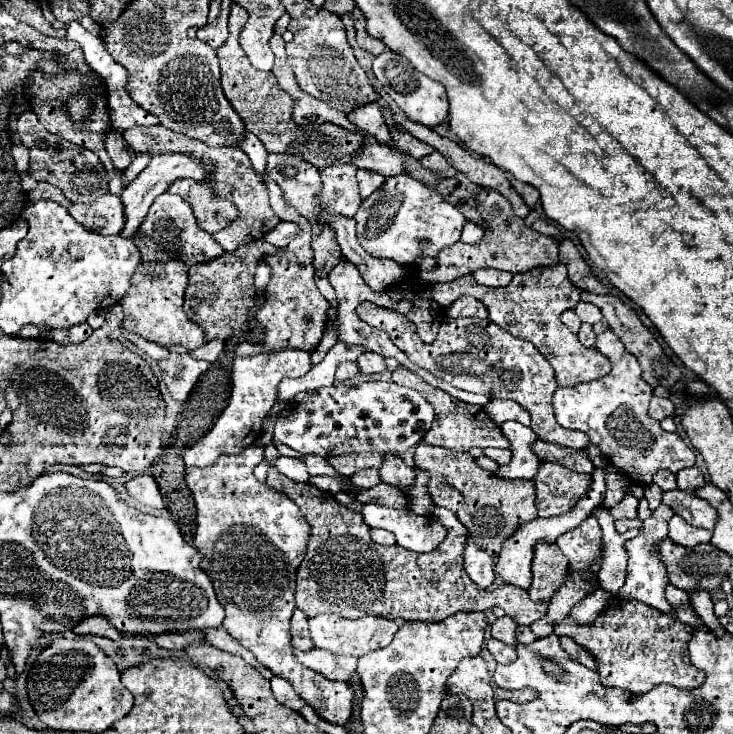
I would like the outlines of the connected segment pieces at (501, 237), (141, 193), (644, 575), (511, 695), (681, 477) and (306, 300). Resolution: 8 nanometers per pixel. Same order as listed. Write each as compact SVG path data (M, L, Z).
M483 189L477 197L479 201L479 213L489 225L489 233L485 233L483 241L479 245L465 245L465 243L455 243L447 249L443 249L437 255L437 269L429 273L419 273L419 277L425 283L441 283L441 281L453 281L465 273L473 273L475 269L481 267L495 267L495 269L505 269L511 273L523 273L531 271L539 265L555 265L557 263L557 239L547 237L537 233L535 229L529 229L521 217L513 213L511 203L495 193Z
M165 153L165 155L153 155L151 163L127 185L127 189L121 195L121 201L125 205L125 227L123 227L123 237L131 237L141 221L145 219L145 213L149 211L153 199L161 193L167 191L167 187L171 185L171 181L181 179L181 177L189 177L189 179L207 179L209 177L209 169L211 169L211 161L195 161L195 157L187 157L187 153Z
M659 505L653 511L653 515L643 521L641 533L625 543L625 549L627 549L627 555L629 555L627 579L625 579L625 585L619 589L617 597L623 599L623 601L641 601L645 605L651 605L653 609L657 609L657 611L661 611L667 617L673 617L677 621L677 615L675 615L671 603L665 597L665 589L669 585L669 577L667 577L667 569L665 569L663 561L659 561L659 551L657 551L659 541L663 541L667 537L667 523L669 523L671 517L673 517L671 507Z
M499 687L493 689L495 691L495 699L501 701L501 699L509 699L509 701L515 701L515 703L527 703L527 701L533 701L537 695L533 693L533 689L521 689L521 691L503 691Z
M693 465L693 467L687 467L677 473L677 485L681 491L695 491L705 485L705 477L703 477L701 469Z
M245 133L247 137L243 139L243 143L239 145L251 159L251 163L255 165L255 171L267 181L267 189L269 189L269 197L271 197L271 207L273 211L283 219L283 221L293 221L301 227L301 233L287 245L287 249L283 249L283 253L277 255L269 255L263 257L273 273L271 273L271 281L267 285L265 291L265 307L257 313L257 321L261 323L261 327L265 329L265 339L261 343L251 343L251 341L243 341L237 345L235 355L257 355L261 351L273 351L273 349L281 349L281 347L295 347L295 349L315 349L321 341L321 335L325 331L325 323L327 323L327 307L329 301L319 293L317 285L315 285L315 267L311 265L311 225L309 221L297 213L295 207L287 205L287 201L283 201L283 191L279 191L279 185L275 185L275 181L271 181L271 177L267 177L267 149L263 147L263 143L253 135L253 133Z

